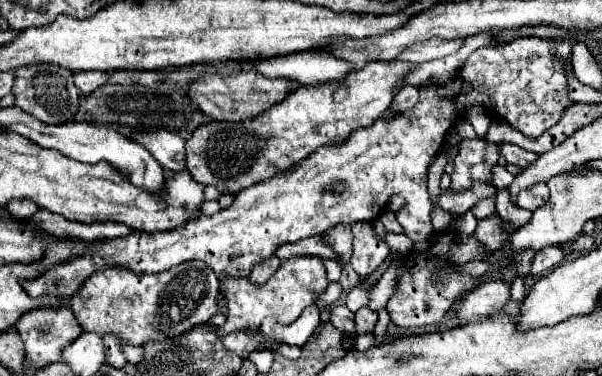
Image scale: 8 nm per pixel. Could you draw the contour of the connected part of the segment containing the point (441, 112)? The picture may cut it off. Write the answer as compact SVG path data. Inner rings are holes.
M517 37L505 47L481 47L469 55L457 79L451 83L419 87L419 101L411 111L399 113L389 121L379 117L369 129L353 131L347 143L321 147L287 175L239 191L241 195L235 195L231 207L211 217L201 215L189 219L185 225L169 231L147 233L133 229L127 237L93 241L83 255L55 265L37 279L23 283L23 287L31 297L49 293L69 301L91 273L107 265L121 265L137 273L159 273L189 259L205 261L217 275L225 271L241 277L249 275L255 265L269 259L277 247L287 241L321 235L339 223L377 219L391 195L405 199L399 211L399 223L407 237L411 241L423 241L433 233L431 211L435 207L459 215L475 207L481 199L495 197L497 193L491 183L463 191L453 191L451 187L445 191L441 189L435 199L427 189L427 167L439 153L445 133L471 105L499 111L501 119L529 139L537 139L543 131L553 127L571 101L567 99L567 77L551 41Z

